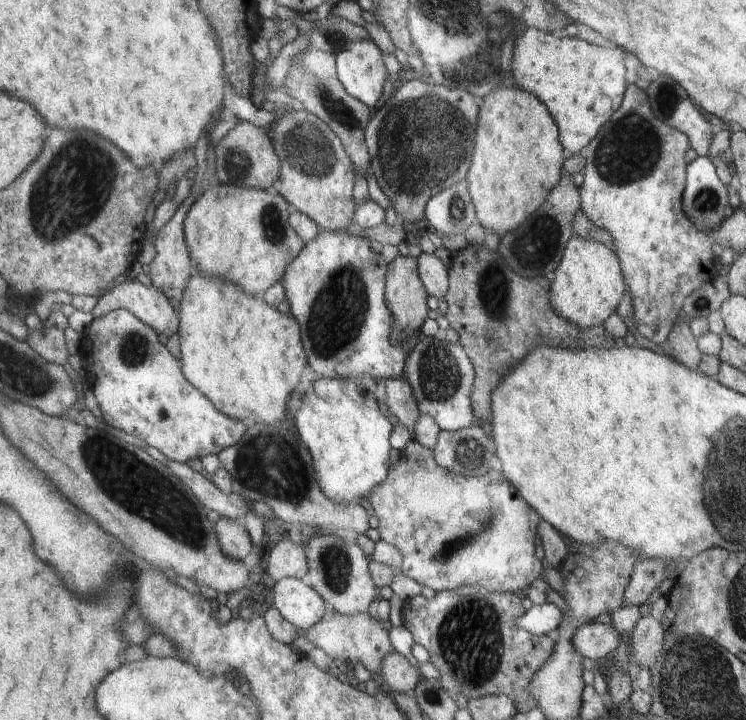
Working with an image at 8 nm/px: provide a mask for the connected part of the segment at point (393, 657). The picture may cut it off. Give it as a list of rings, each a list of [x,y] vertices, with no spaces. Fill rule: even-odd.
[[[397,651],[386,658],[380,674],[392,688],[392,692],[400,694],[411,694],[421,680],[417,671],[410,666],[410,662]]]

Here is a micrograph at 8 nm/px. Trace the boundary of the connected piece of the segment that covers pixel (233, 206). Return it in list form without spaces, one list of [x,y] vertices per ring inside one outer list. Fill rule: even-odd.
[[[224,183],[204,191],[184,221],[185,239],[195,266],[210,278],[220,276],[262,298],[272,284],[281,282],[285,270],[305,248],[305,242],[288,224],[288,208],[288,201],[275,191]]]

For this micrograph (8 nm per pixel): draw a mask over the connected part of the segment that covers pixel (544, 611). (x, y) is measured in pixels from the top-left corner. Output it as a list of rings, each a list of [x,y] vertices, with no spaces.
[[[546,603],[530,607],[520,620],[520,626],[531,634],[548,634],[558,629],[564,614],[555,604]]]

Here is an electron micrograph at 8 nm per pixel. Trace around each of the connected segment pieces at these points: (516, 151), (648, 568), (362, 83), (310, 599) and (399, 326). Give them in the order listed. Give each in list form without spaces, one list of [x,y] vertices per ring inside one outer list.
[[[496,88],[492,94],[486,96],[482,104],[482,114],[478,120],[478,138],[474,150],[474,166],[470,166],[470,186],[468,192],[476,207],[476,220],[498,236],[504,236],[518,226],[525,224],[530,214],[541,208],[542,202],[552,192],[560,181],[560,170],[564,164],[562,146],[558,140],[558,128],[548,114],[546,106],[530,92],[516,90],[516,88]]]
[[[658,559],[638,560],[633,566],[632,580],[624,596],[624,605],[641,606],[652,590],[670,573],[673,565]]]
[[[363,40],[358,43],[345,42],[342,44],[342,50],[335,56],[335,67],[338,78],[346,92],[352,98],[363,102],[371,109],[374,108],[378,98],[383,96],[382,86],[384,86],[384,80],[386,80],[386,66],[382,62],[380,50],[369,40]]]
[[[284,577],[270,596],[272,606],[296,629],[309,630],[324,617],[324,599],[305,579]]]
[[[400,254],[396,256],[389,264],[388,281],[386,281],[387,305],[395,319],[395,329],[391,335],[393,343],[402,342],[404,338],[419,333],[430,311],[426,301],[427,296],[428,291],[420,279],[417,260]]]

